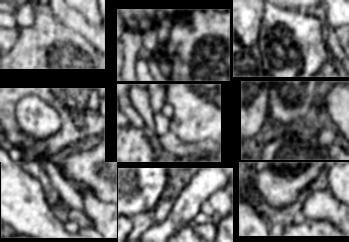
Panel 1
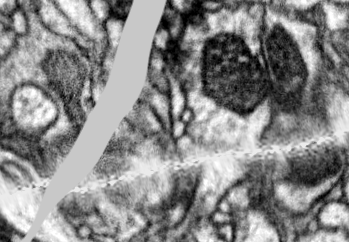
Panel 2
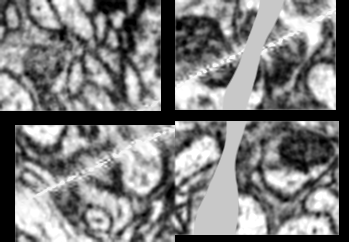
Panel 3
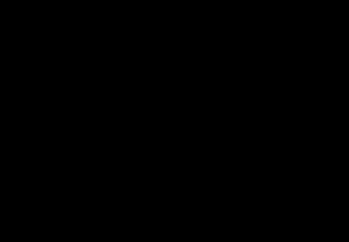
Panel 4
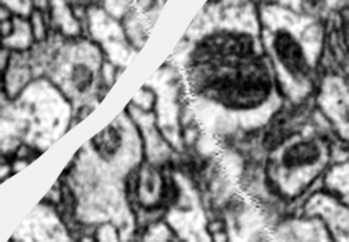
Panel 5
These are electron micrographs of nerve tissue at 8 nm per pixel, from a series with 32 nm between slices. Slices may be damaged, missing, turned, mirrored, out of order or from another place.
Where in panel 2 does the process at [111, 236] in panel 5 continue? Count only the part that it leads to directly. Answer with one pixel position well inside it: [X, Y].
[101, 226]

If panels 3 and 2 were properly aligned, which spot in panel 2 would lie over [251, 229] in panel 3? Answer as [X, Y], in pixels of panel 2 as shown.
[260, 241]

